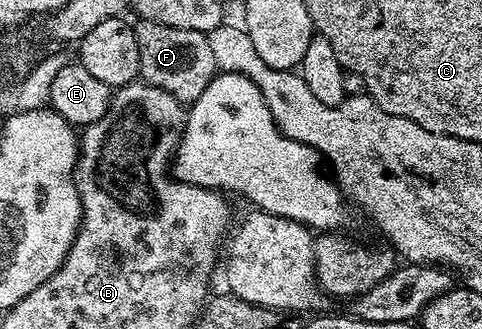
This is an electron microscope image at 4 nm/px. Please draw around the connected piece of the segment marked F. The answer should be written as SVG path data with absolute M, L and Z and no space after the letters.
M137 19L134 27L138 38L139 79L161 88L185 106L192 105L218 74L214 54L210 51L208 33L164 26L143 19Z

